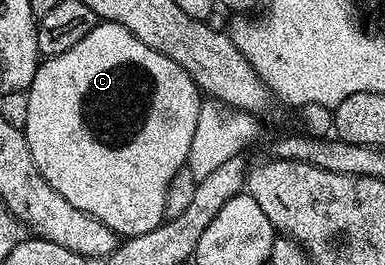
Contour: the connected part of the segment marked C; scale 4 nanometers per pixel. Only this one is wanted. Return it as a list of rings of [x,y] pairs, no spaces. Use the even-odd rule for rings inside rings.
[[[100,22],[92,30],[88,30],[88,34],[84,34],[84,38],[80,38],[80,42],[72,46],[72,50],[64,50],[64,54],[56,54],[39,63],[24,99],[26,99],[24,131],[28,150],[32,154],[32,162],[36,162],[36,170],[40,170],[48,186],[52,186],[52,190],[56,190],[60,198],[68,198],[72,206],[104,222],[104,226],[108,226],[122,238],[148,234],[148,230],[156,230],[159,224],[163,223],[164,194],[168,194],[168,182],[172,182],[172,174],[186,167],[188,146],[192,146],[192,134],[200,130],[198,115],[202,112],[203,97],[192,77],[179,64],[172,62],[172,58],[160,54],[160,50],[152,50],[152,46],[144,46],[144,42],[140,42],[140,38],[136,38],[136,34],[132,34],[124,26]]]

